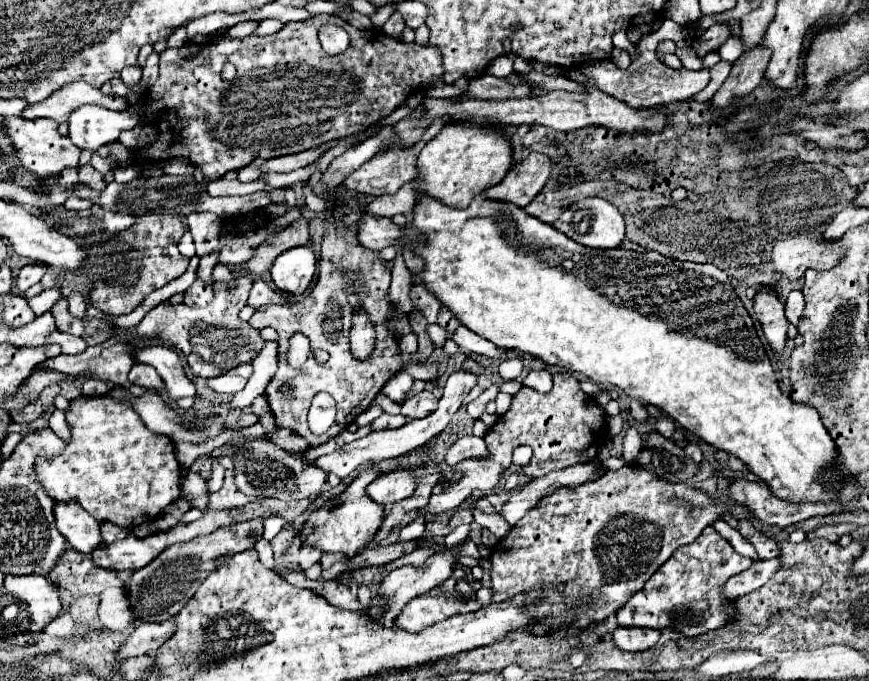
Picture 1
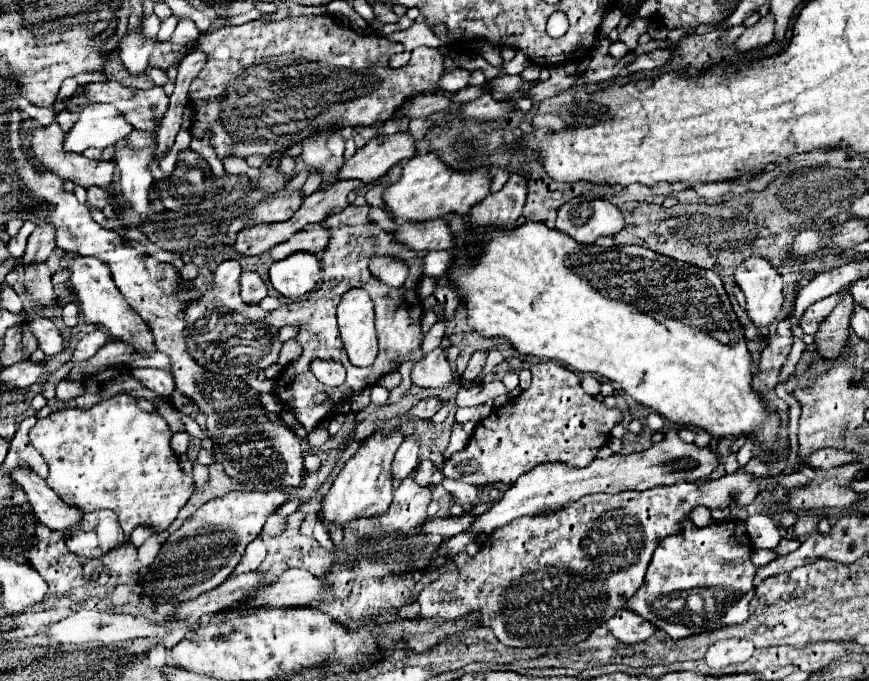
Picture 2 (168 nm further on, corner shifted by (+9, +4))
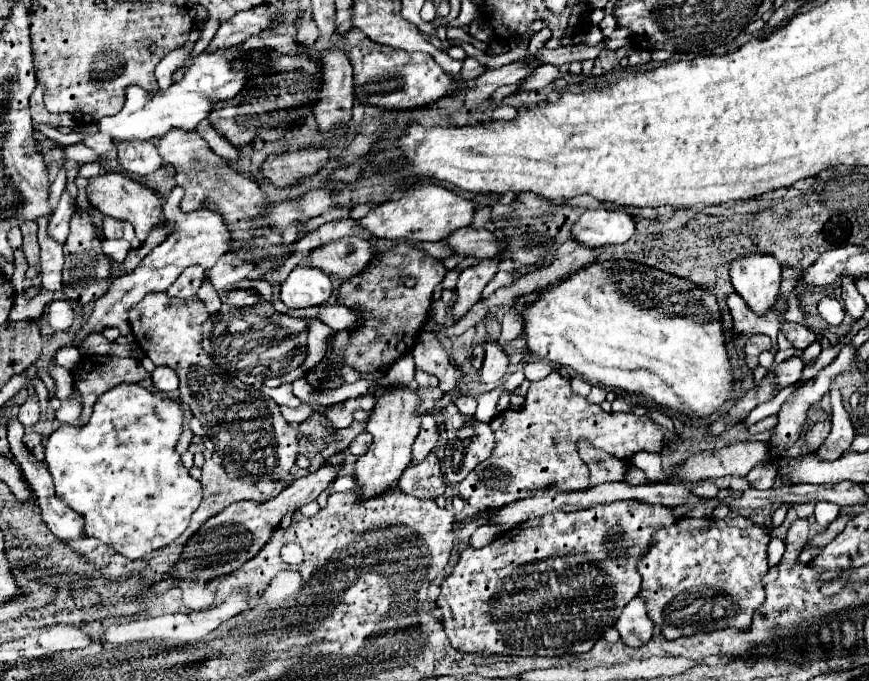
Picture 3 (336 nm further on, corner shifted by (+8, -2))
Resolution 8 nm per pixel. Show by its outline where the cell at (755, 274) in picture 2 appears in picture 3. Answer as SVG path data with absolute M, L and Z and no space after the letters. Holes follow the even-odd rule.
M749 254L731 266L731 284L755 314L765 314L779 298L781 266L769 254Z

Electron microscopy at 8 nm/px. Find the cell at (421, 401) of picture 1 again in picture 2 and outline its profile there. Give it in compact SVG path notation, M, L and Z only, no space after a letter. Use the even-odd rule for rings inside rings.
M426 398L412 408L412 414L418 418L432 418L440 408L442 408L442 402L438 398Z

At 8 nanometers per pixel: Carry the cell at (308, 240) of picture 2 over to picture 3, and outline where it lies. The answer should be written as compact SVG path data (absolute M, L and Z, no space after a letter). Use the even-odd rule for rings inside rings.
M347 236L309 250L307 258L327 276L339 276L341 280L349 280L353 278L353 274L365 270L365 266L373 258L373 250L375 246L371 242L361 240L357 236Z

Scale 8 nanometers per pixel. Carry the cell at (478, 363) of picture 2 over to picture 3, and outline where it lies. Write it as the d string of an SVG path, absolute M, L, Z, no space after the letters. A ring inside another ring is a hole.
M489 342L485 346L483 366L481 366L481 370L477 370L479 380L483 384L493 384L493 382L503 378L503 374L507 372L507 366L509 366L509 358L503 352L503 348L499 344L495 344L495 342Z

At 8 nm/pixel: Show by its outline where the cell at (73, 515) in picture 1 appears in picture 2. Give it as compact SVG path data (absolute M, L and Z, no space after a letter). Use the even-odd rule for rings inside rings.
M14 468L12 480L24 490L28 496L28 502L32 506L32 512L36 518L46 524L50 530L66 532L74 524L82 520L82 512L76 506L68 506L58 498L58 494L46 486L46 480L36 476L28 468Z

